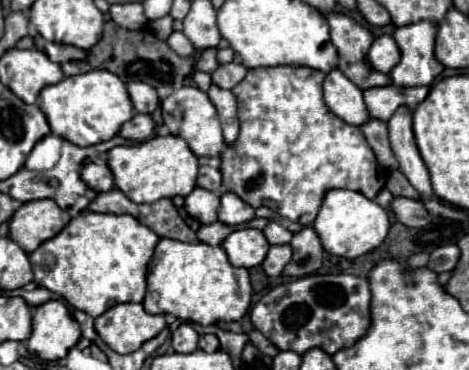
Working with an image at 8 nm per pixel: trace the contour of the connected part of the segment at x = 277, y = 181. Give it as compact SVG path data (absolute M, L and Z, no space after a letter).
M257 67L249 69L245 79L231 91L237 97L241 133L239 139L221 155L223 187L239 195L251 207L269 207L279 217L299 225L311 225L319 213L323 197L331 189L351 189L375 199L383 189L387 171L379 167L369 143L359 127L343 123L323 99L325 73L311 67Z

